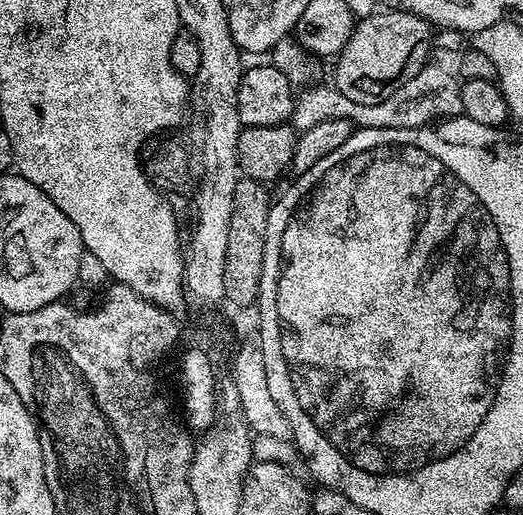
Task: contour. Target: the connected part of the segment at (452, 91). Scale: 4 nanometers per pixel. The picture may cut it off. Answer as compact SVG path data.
M427 64L385 100L371 105L353 101L353 110L349 110L349 121L359 128L411 128L458 117L460 114L461 100L458 83L445 80L444 74L437 72L433 64Z

